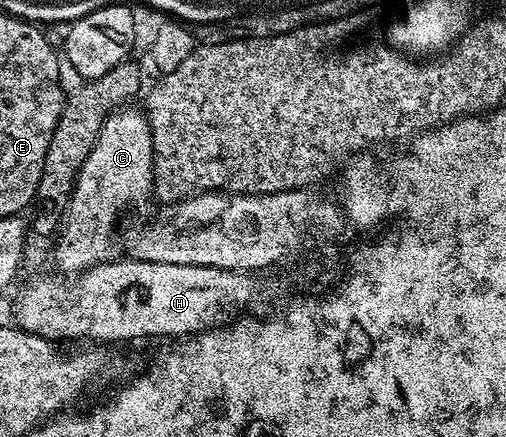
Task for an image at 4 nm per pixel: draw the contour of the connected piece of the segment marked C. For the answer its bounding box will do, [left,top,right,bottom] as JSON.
[53,106,154,274]

